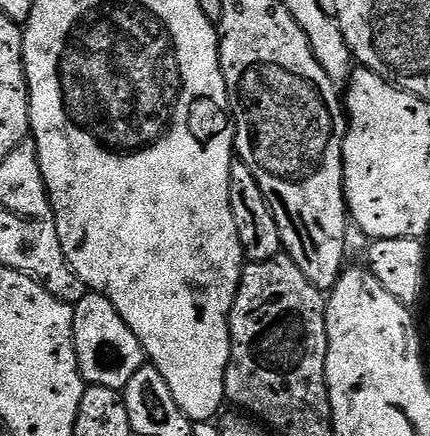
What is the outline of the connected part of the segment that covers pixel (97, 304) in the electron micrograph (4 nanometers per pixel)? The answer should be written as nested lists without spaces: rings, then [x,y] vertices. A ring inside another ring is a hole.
[[[87,293],[80,297],[74,309],[74,344],[76,361],[82,374],[91,387],[107,387],[122,391],[132,381],[132,377],[144,366],[144,352],[136,333],[124,325],[124,317],[116,313],[116,305],[108,297]]]

